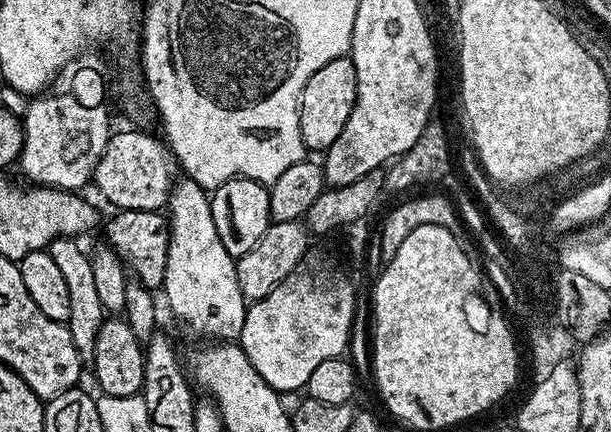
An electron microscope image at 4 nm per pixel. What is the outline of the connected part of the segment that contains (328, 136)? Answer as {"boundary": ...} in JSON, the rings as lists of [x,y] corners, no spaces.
{"boundary":[[[348,57],[328,61],[324,69],[316,69],[312,77],[308,77],[308,85],[304,85],[298,112],[300,113],[300,137],[304,141],[307,152],[324,153],[344,133],[344,125],[348,125],[348,117],[352,113],[352,105],[356,101],[356,65]]]}

